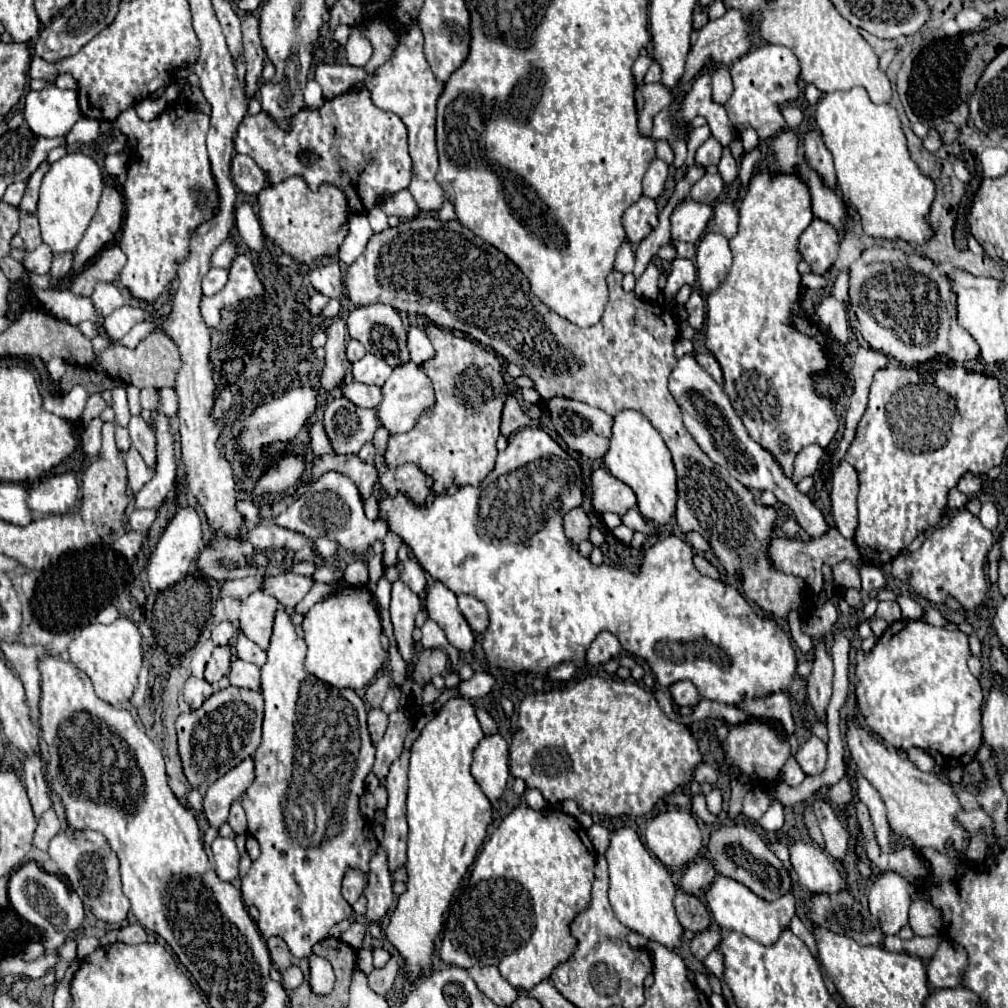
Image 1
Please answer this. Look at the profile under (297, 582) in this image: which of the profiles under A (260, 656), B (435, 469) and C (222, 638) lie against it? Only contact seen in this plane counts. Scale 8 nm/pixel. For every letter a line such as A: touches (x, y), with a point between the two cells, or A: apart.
A: apart
B: apart
C: apart

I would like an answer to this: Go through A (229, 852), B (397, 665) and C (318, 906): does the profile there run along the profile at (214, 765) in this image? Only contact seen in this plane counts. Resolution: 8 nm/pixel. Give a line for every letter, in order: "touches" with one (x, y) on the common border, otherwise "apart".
A: apart
B: apart
C: touches (261, 722)

